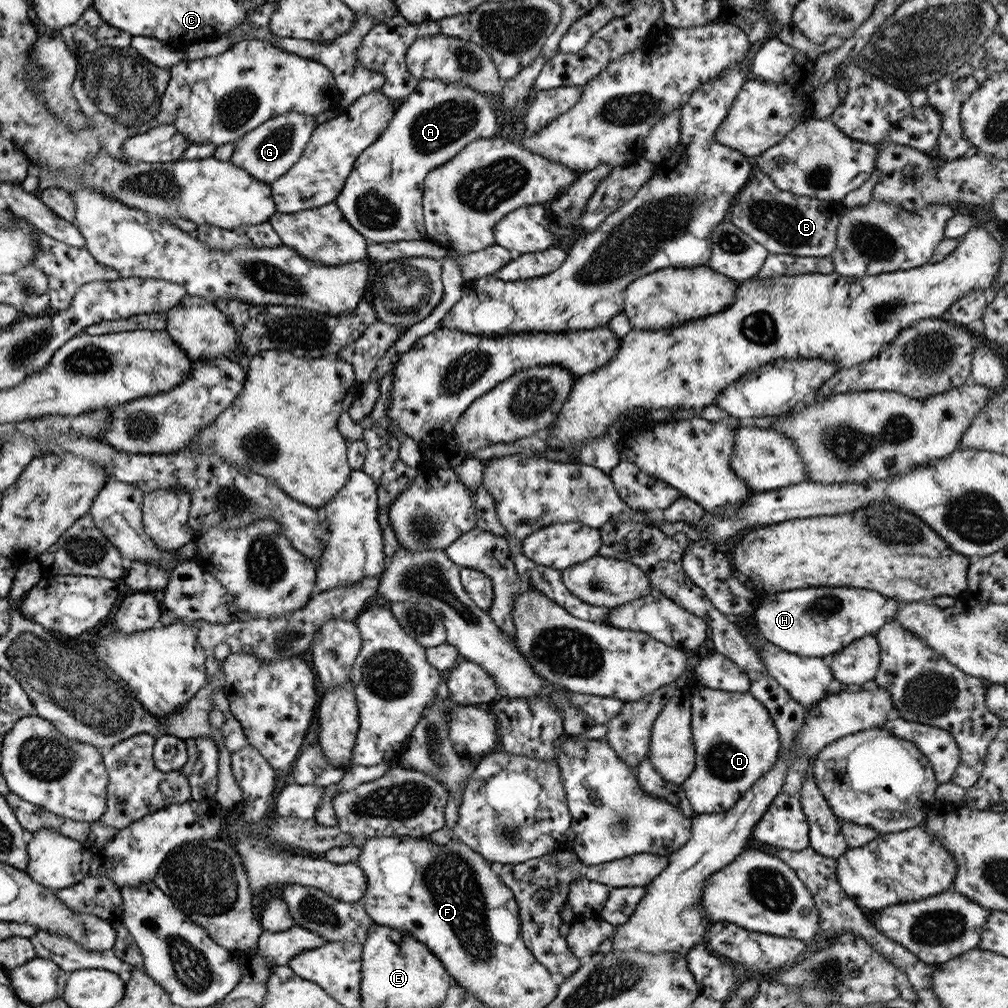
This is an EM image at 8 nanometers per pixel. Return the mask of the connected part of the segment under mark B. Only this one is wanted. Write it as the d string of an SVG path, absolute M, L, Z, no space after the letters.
M763 172L755 174L735 196L727 219L757 244L763 245L769 255L788 254L791 256L824 257L835 248L835 233L839 224L842 205L838 201L825 201L808 196L794 195L775 187L773 181Z

